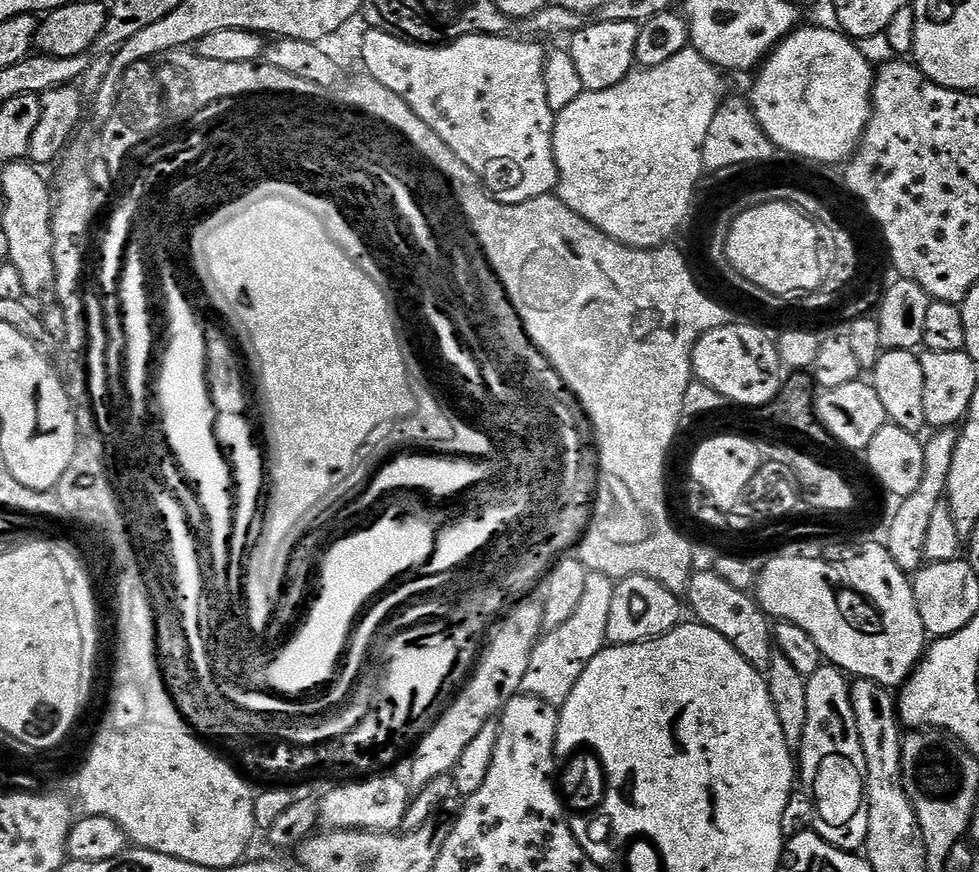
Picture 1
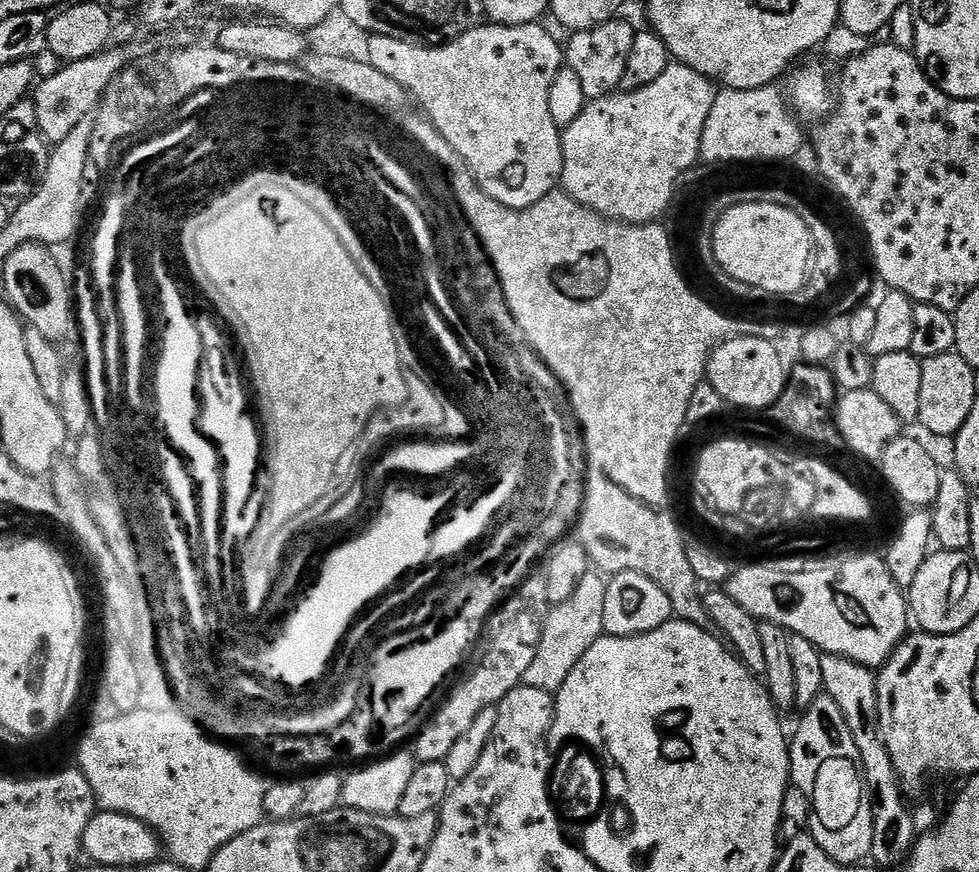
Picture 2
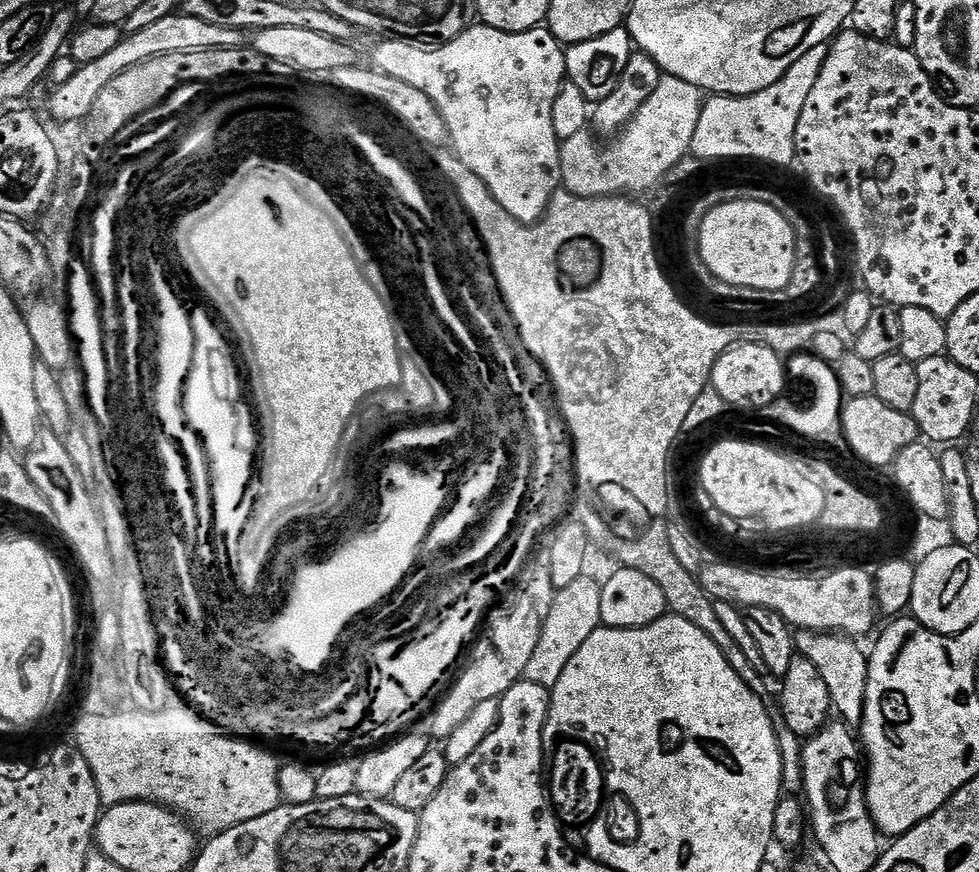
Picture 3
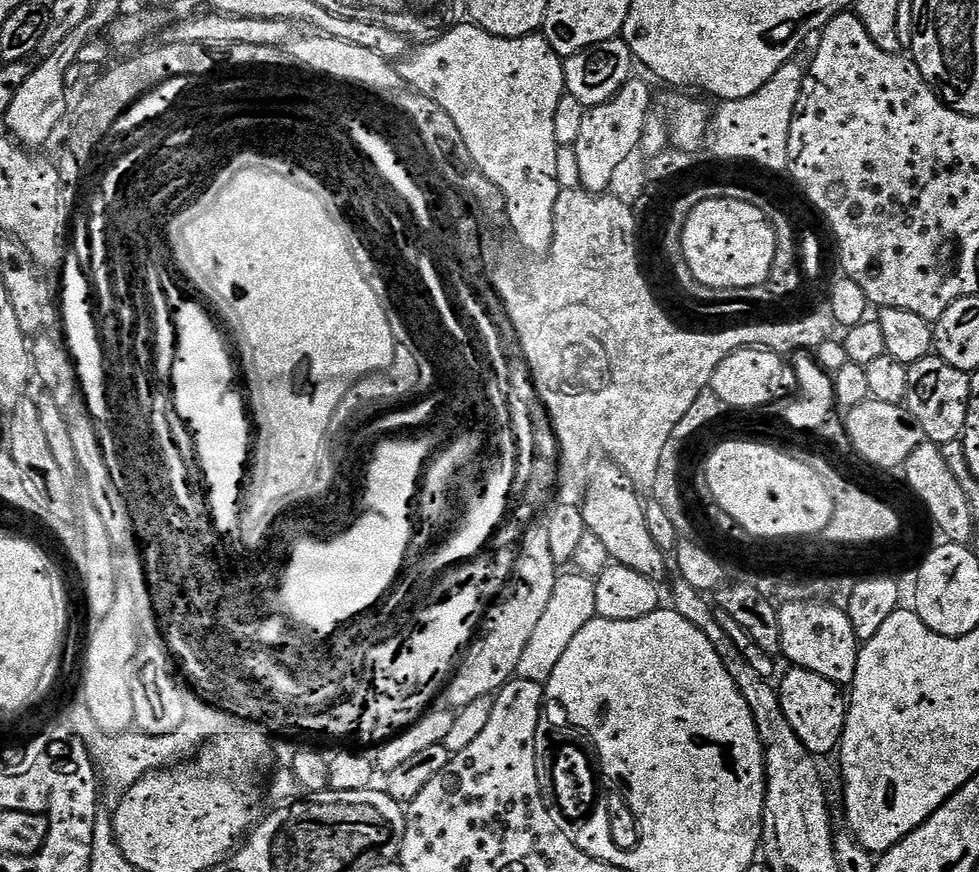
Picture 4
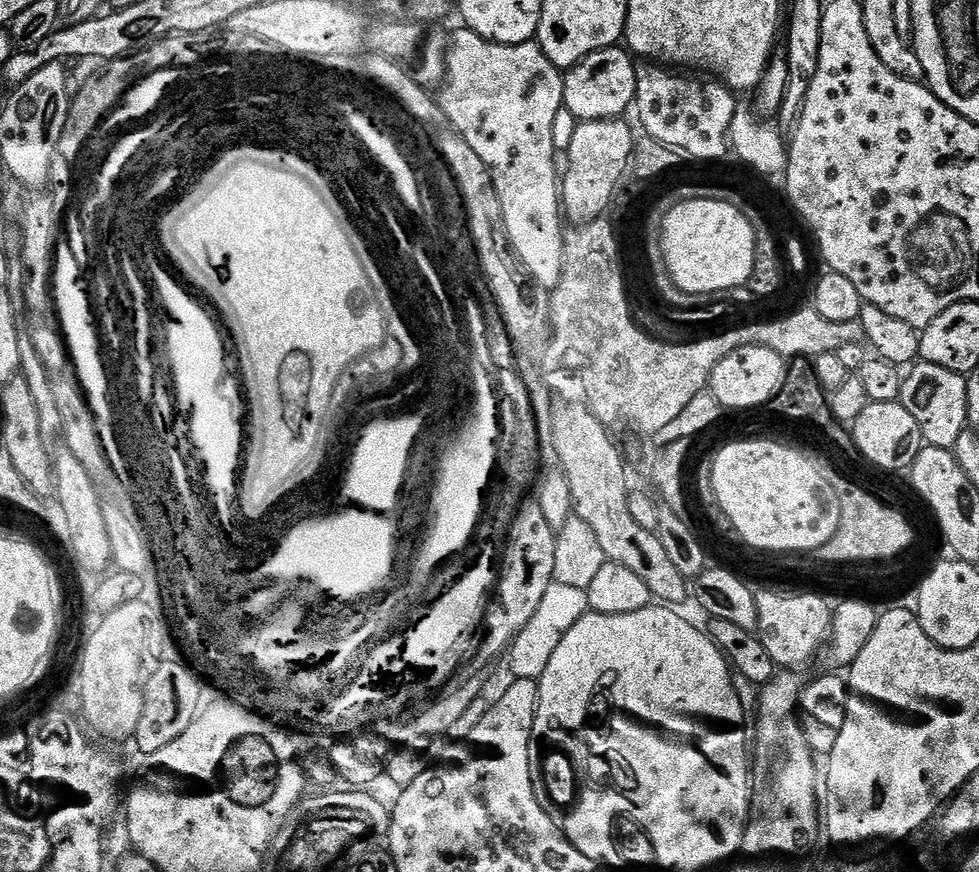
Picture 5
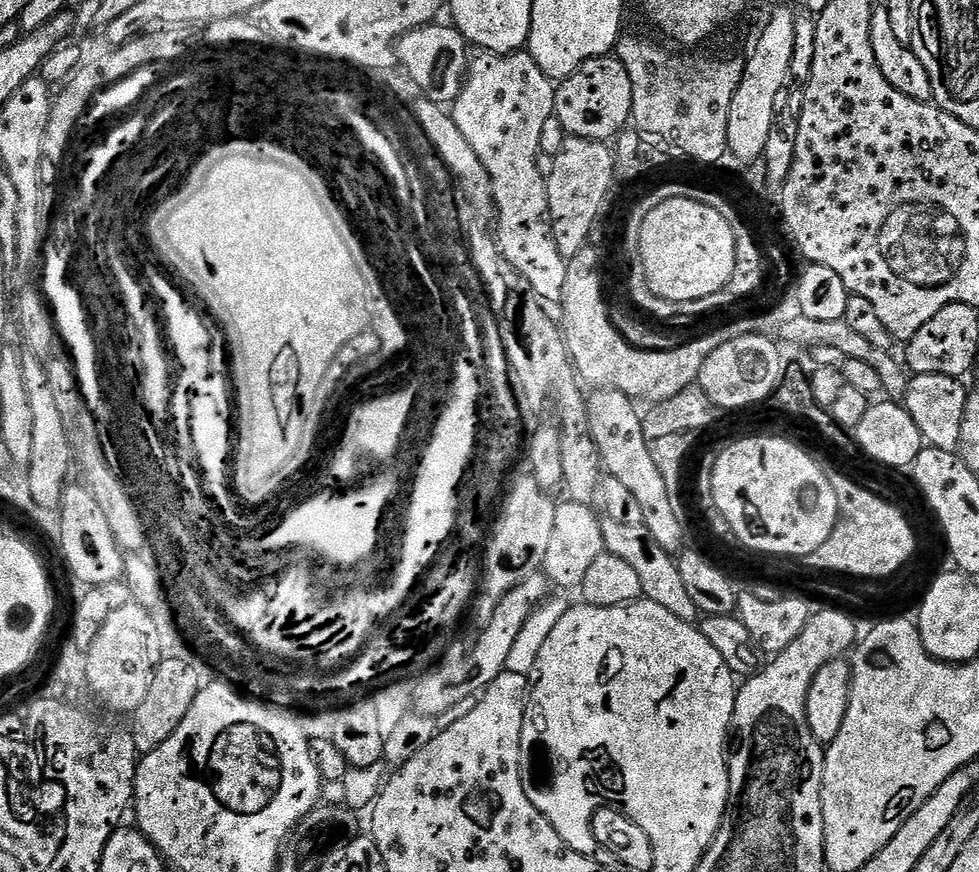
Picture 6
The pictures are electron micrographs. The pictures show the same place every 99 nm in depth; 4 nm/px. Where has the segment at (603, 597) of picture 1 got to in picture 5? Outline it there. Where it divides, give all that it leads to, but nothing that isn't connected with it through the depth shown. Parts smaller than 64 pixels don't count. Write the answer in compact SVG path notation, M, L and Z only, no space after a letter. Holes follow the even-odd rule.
M553 582L546 590L546 595L542 598L542 603L538 605L538 610L534 610L534 618L522 626L522 630L514 638L514 642L508 647L506 661L511 674L518 680L539 681L540 675L546 670L550 663L550 657L554 655L554 650L558 650L558 642L566 638L566 630L578 622L589 612L588 590L578 589L573 586L566 586L565 583Z

